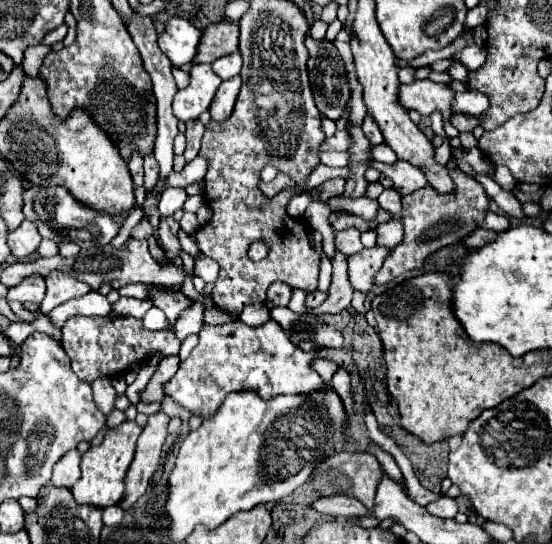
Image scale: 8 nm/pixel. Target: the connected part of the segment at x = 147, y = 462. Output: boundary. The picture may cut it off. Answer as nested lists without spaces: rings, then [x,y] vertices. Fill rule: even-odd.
[[[162,411],[148,417],[148,425],[144,427],[144,431],[136,443],[134,461],[126,473],[126,479],[124,479],[126,491],[124,491],[124,497],[120,501],[120,507],[124,511],[130,505],[134,505],[140,495],[144,495],[144,491],[150,483],[150,477],[154,475],[154,471],[158,467],[162,445],[166,439],[168,421],[170,419]]]

